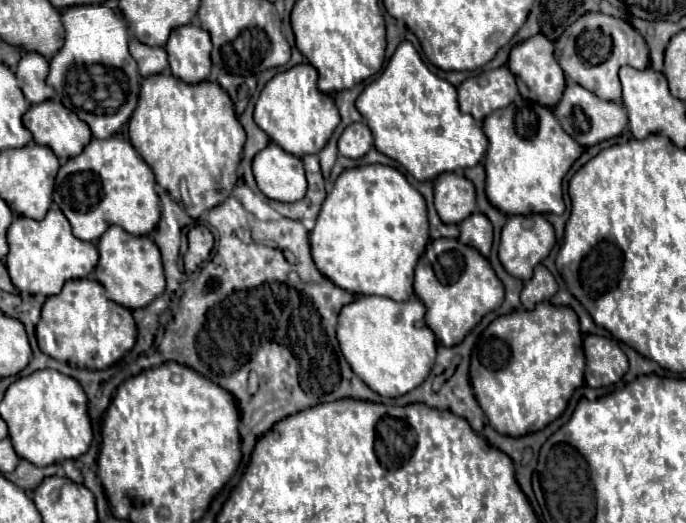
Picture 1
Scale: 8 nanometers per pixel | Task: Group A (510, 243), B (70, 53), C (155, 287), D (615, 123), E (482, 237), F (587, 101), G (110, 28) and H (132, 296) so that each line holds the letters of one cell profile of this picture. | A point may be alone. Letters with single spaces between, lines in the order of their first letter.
A
B G
C H
D F
E

